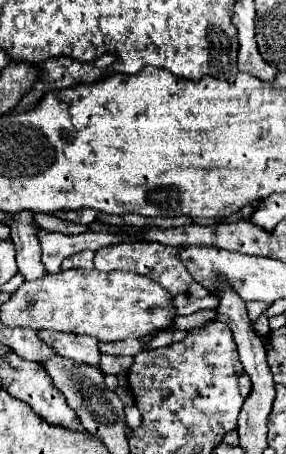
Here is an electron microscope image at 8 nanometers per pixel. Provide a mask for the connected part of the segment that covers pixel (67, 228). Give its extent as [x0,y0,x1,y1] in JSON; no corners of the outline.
[34,213,88,235]

